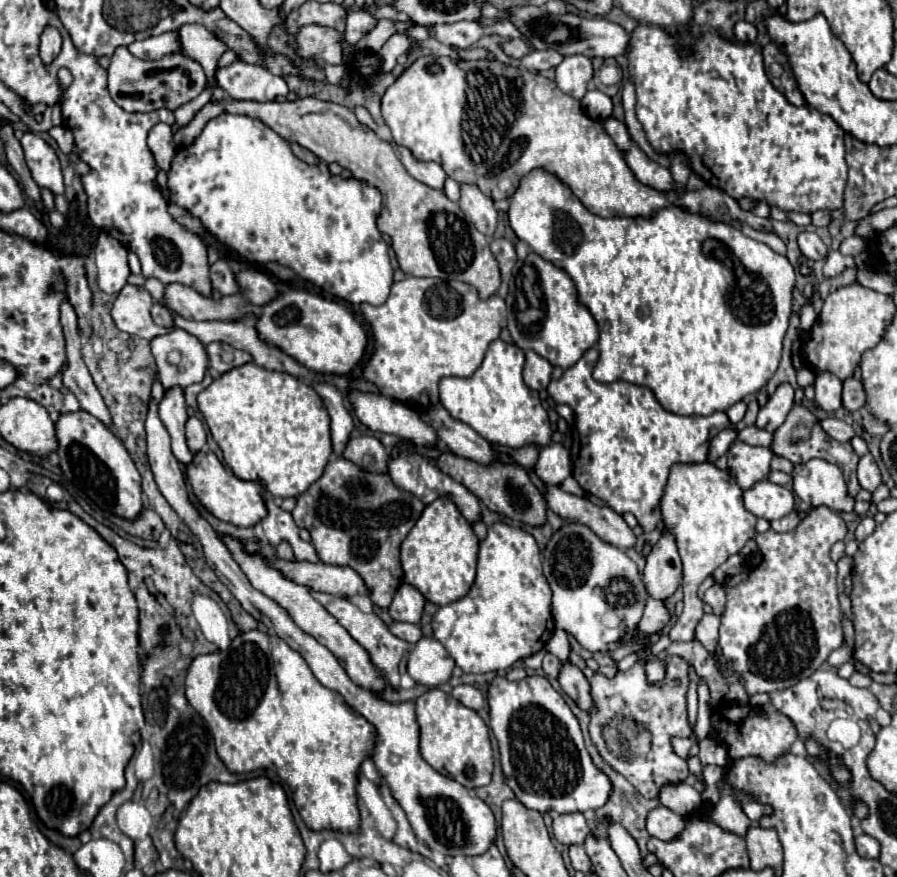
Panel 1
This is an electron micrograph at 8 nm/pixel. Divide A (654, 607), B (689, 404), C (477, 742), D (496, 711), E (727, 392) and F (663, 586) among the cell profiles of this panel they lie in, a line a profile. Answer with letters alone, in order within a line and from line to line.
A
B E
C
D
F

